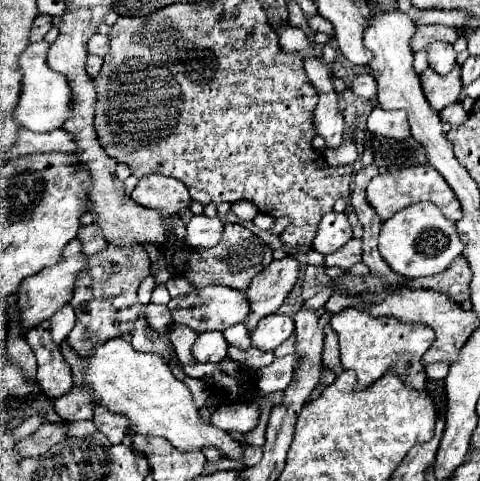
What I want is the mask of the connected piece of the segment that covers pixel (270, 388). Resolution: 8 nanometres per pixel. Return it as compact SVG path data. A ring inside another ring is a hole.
M286 355L286 357L276 357L268 367L262 367L258 371L258 389L260 393L274 393L274 391L284 391L290 379L294 377L294 365L298 357Z

